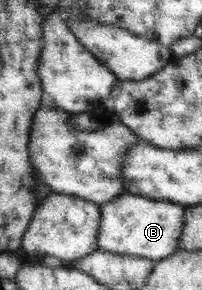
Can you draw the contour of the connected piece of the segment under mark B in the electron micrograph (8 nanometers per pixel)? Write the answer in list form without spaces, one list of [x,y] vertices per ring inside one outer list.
[[[124,192],[112,201],[99,206],[100,226],[97,244],[100,250],[110,253],[138,256],[156,263],[179,249],[178,242],[184,227],[186,207],[159,199],[150,199]]]

